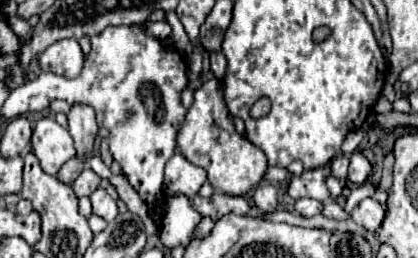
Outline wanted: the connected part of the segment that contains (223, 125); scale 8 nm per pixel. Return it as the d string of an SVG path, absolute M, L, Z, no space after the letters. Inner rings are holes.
M217 78L205 80L203 86L195 90L195 102L191 104L185 116L185 124L179 130L177 146L191 164L207 170L209 182L215 190L231 196L247 194L263 180L267 172L267 156L263 154L263 150L235 130L233 118L223 100L221 80Z

